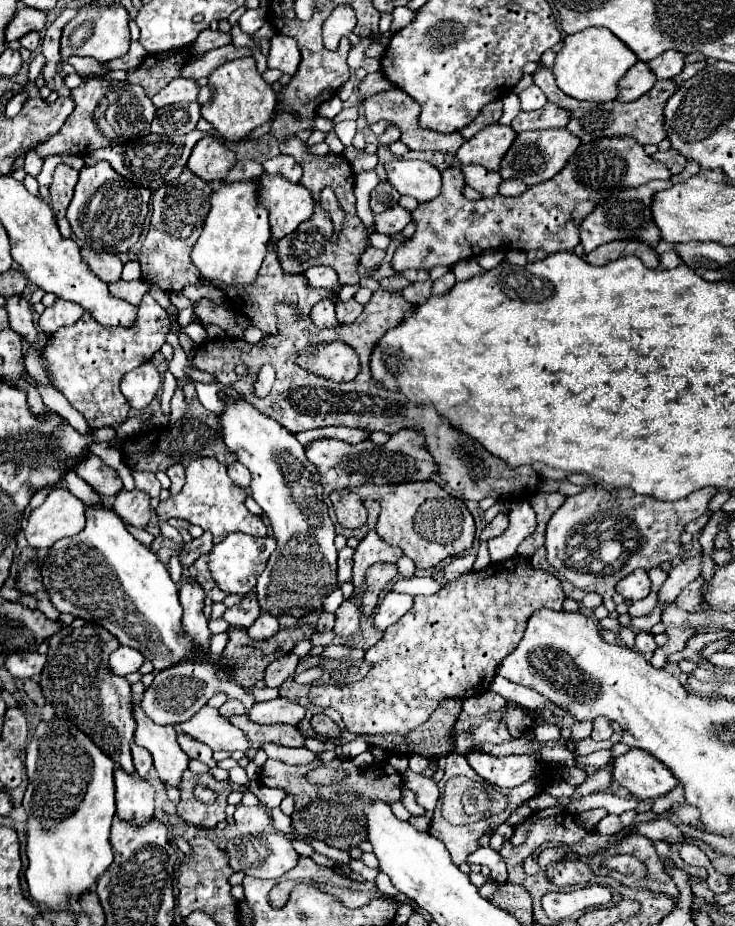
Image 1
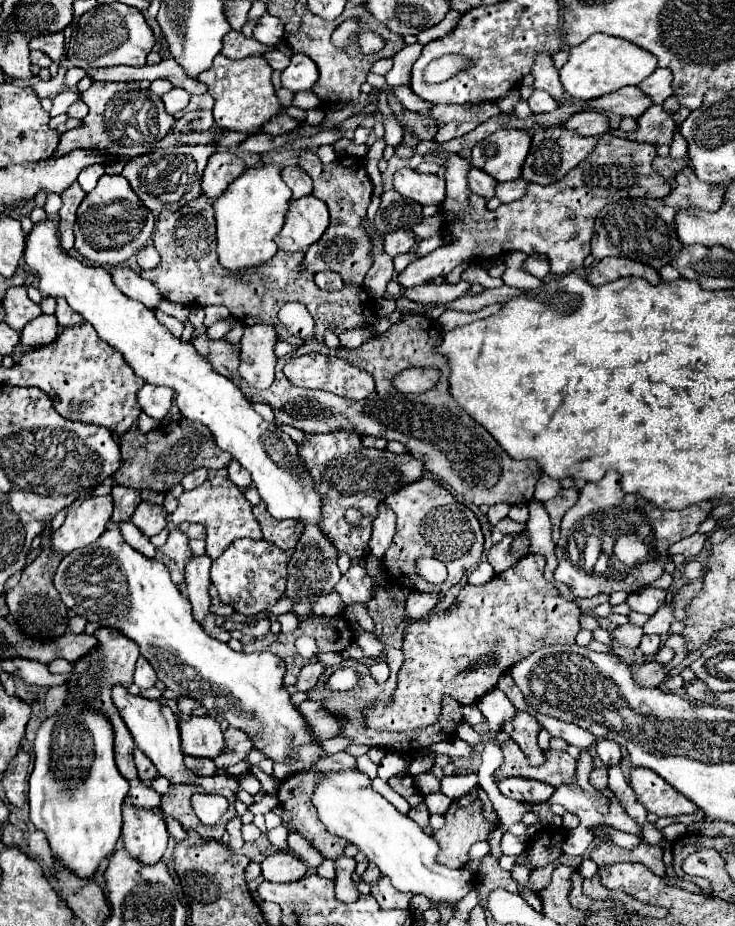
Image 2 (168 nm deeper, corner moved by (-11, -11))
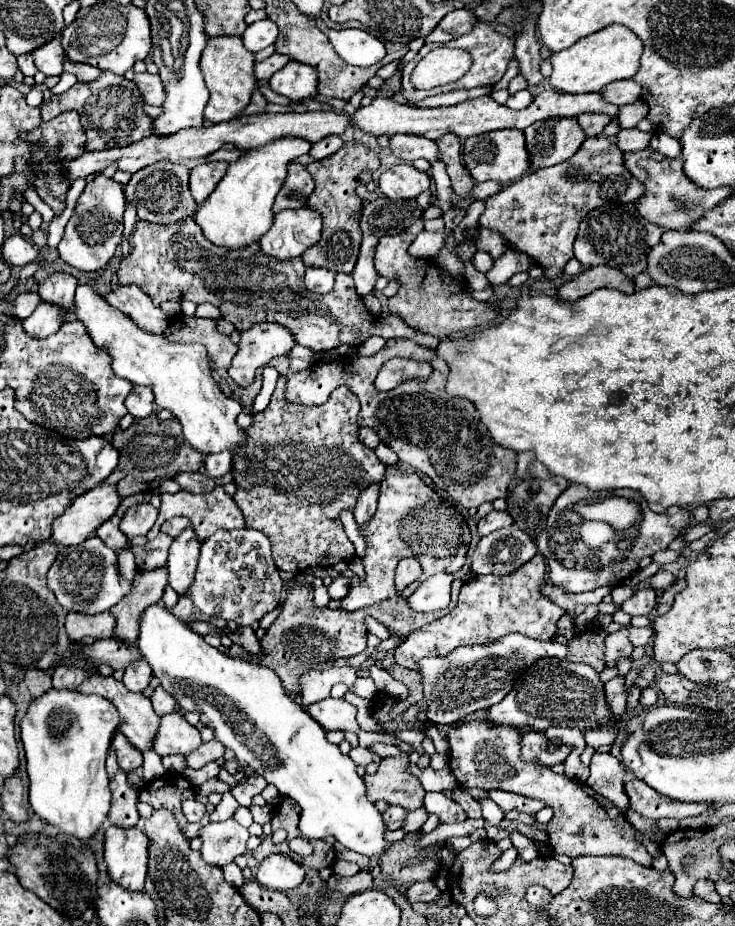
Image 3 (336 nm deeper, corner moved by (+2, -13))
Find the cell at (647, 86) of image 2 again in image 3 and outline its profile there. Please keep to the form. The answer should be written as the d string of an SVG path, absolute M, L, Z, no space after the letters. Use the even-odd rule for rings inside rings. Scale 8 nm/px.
M620 80L620 82L612 82L612 86L604 88L602 94L608 98L608 102L612 104L632 104L636 100L642 98L642 86L634 80Z

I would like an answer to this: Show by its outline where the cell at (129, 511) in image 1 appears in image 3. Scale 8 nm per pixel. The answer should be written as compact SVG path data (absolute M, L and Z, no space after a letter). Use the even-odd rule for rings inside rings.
M148 502L144 504L136 504L132 506L120 520L120 530L128 536L146 536L150 532L150 528L154 526L158 516L158 510L154 506L150 506Z

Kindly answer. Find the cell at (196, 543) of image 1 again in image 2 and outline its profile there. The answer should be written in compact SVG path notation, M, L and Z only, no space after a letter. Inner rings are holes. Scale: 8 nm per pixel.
M177 528L169 532L167 544L163 548L157 548L155 554L157 562L163 562L169 568L171 580L175 584L181 584L185 580L185 562L189 560L189 544L187 544L187 536L183 532L179 532Z

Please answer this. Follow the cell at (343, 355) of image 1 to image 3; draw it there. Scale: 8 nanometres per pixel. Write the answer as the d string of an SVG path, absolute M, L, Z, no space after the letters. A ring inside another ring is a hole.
M280 374L268 408L254 416L254 424L248 430L248 442L232 460L232 474L238 488L234 502L244 514L246 528L264 532L272 542L276 566L296 574L312 566L334 566L336 562L350 562L350 558L354 558L354 544L344 534L340 512L354 510L362 488L382 482L388 466L378 460L374 450L358 442L356 414L360 402L354 392L340 386L322 406L302 406L286 400L284 388L286 376Z

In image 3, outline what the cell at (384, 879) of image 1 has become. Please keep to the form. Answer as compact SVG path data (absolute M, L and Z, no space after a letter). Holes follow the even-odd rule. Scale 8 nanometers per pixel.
M434 882L412 884L412 886L406 890L406 898L408 898L410 904L416 904L416 902L432 902L438 894L440 894L440 890L434 886Z

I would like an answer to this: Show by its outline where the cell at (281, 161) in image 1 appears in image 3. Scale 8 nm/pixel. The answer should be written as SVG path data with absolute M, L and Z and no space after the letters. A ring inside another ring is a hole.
M290 162L288 164L288 176L286 176L284 186L280 188L276 202L274 202L274 212L286 210L286 208L306 206L312 190L314 190L314 182L312 182L312 176L308 174L306 166Z

